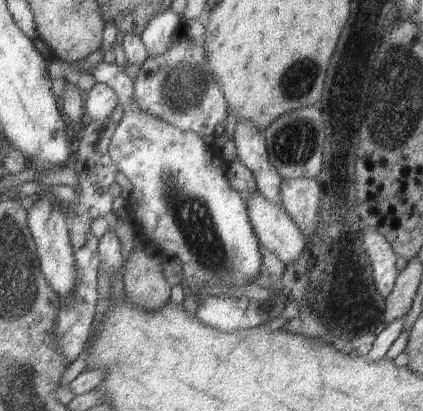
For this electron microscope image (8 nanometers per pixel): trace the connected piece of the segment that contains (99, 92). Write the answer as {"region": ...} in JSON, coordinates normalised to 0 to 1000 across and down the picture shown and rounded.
{"region":[[[227,202],[201,224],[199,263],[208,294],[251,292],[279,255],[277,229],[255,202]]]}

